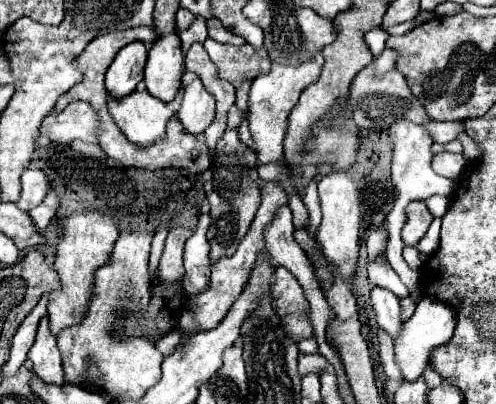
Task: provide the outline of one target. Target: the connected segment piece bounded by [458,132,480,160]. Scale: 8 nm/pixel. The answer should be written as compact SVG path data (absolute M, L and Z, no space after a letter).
M464 132L458 136L458 140L460 140L462 146L464 146L464 158L466 158L466 160L478 160L478 158L480 158L480 150L478 150L476 142L472 142Z

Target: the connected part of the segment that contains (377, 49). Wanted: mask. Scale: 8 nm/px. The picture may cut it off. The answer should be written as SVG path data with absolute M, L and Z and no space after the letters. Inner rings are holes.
M372 28L368 34L366 34L366 44L370 46L370 50L372 50L372 54L374 56L378 56L382 50L384 50L384 46L386 46L386 38L388 38L388 34L384 32L384 28Z

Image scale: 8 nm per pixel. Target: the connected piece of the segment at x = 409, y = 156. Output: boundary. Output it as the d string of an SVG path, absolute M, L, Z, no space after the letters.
M400 120L400 122L394 122L390 128L388 128L388 134L390 134L390 140L392 140L392 182L398 190L398 198L394 202L394 208L392 212L388 214L386 218L386 226L388 226L388 248L386 248L386 258L388 262L392 264L392 268L398 272L398 276L402 278L402 282L406 284L406 288L410 290L410 294L418 292L420 290L420 274L416 270L412 270L406 260L402 258L402 248L404 248L404 242L400 238L400 230L406 222L406 206L408 202L412 200L426 200L428 196L432 194L442 194L442 196L450 196L452 190L454 190L454 182L448 180L448 178L442 178L438 174L434 174L430 162L432 162L432 152L430 152L430 146L432 146L432 138L428 134L428 130L424 126L418 126L414 122L408 122L408 120Z

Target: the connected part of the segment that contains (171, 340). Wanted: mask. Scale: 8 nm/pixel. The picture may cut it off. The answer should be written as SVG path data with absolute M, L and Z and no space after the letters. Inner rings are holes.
M174 329L169 332L167 335L160 338L156 343L156 347L163 354L164 357L167 357L173 353L176 346L180 343L182 333L178 329Z

